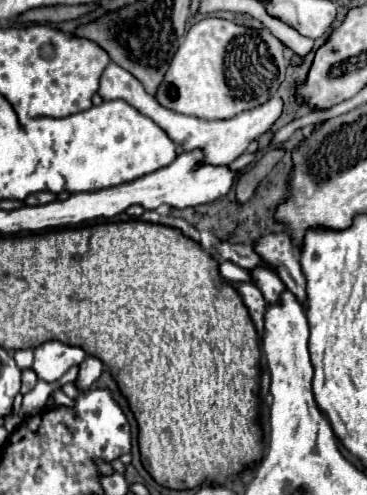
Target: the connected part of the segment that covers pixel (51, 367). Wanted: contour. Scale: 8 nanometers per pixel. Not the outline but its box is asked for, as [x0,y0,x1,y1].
[33,340,85,382]

